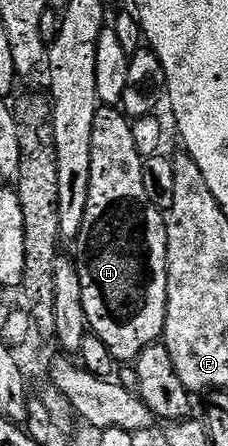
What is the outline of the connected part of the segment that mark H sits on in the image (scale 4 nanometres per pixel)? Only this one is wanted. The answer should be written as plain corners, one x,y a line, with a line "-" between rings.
99,106
96,113
96,125
92,137
92,177
90,178
90,209
84,217
82,235
86,239
86,256
80,259
78,272
80,285
84,289
84,313
90,322
89,330
110,350
110,355
120,362
137,360
146,347
157,344
163,338
166,329
166,306
168,305
168,233
166,232
166,215
159,211
149,200
144,187
143,157
137,152
136,140
133,137
132,123
118,107

